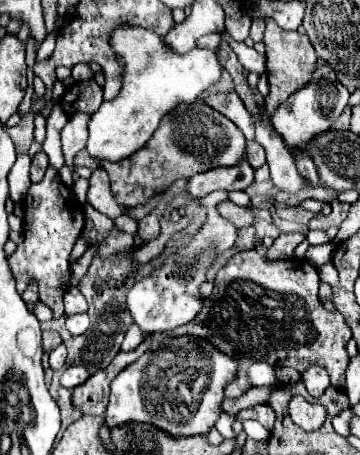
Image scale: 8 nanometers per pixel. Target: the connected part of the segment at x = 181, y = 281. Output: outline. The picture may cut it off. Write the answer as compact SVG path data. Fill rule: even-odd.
M205 203L205 207L207 207L205 225L193 235L189 245L179 249L177 253L171 253L161 265L161 269L137 281L127 293L127 307L131 311L133 321L143 331L143 335L165 333L189 323L197 315L197 309L201 309L199 285L205 281L205 269L211 265L211 259L215 255L221 255L233 247L237 227L217 213L217 205L211 209L209 203Z

